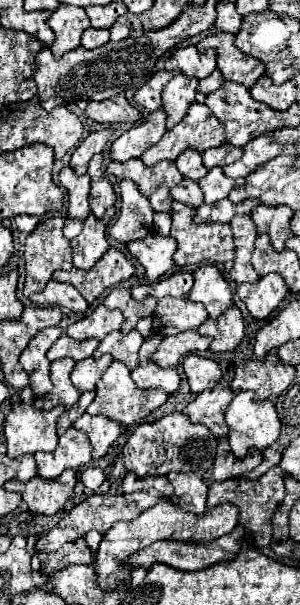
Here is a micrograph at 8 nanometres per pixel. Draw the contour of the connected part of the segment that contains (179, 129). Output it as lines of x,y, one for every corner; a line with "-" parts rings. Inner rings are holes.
191,104
183,124
177,124
173,130
165,132
163,138
151,146
143,156
143,164
151,166
161,160
175,160
187,148
205,152
209,148
217,148
225,142
225,130
219,120
211,114
205,104

